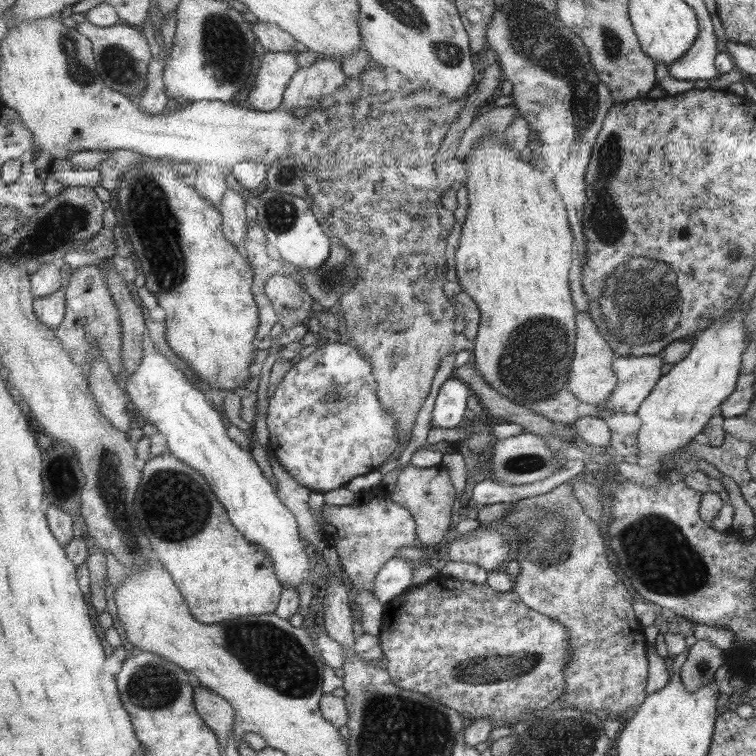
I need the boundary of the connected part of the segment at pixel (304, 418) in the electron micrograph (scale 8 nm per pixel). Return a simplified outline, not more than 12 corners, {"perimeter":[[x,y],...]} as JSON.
{"perimeter":[[330,339],[268,400],[268,447],[317,493],[399,448],[369,364]]}

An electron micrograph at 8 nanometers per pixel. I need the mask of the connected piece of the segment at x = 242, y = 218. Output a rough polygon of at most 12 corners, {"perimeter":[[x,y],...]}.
{"perimeter":[[226,190],[219,205],[225,238],[237,245],[246,234],[244,199]]}

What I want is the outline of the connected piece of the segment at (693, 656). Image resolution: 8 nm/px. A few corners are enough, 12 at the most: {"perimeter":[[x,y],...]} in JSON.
{"perimeter":[[709,640],[690,641],[680,680],[690,694],[715,685],[725,652]]}

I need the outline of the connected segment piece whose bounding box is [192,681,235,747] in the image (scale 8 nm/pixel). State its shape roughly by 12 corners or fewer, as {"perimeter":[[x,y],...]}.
{"perimeter":[[194,681],[197,715],[225,747],[235,718],[231,704]]}

